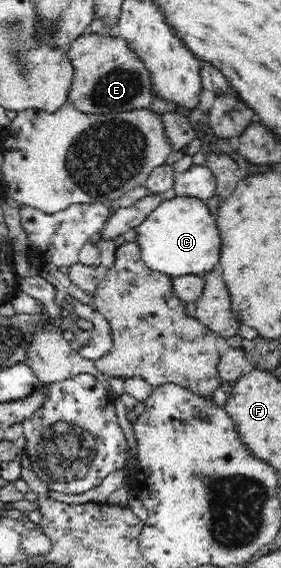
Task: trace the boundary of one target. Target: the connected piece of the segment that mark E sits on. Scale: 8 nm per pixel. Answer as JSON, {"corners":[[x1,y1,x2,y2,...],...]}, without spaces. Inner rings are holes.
{"corners":[[86,32,72,41,65,55,73,69,67,103,77,111,99,115,147,109,152,105,156,95,151,91,151,76,142,59,130,50,122,38,105,36,102,32]]}

